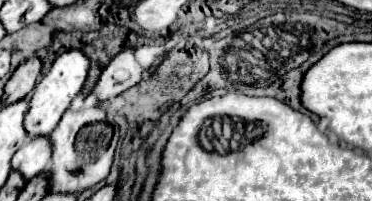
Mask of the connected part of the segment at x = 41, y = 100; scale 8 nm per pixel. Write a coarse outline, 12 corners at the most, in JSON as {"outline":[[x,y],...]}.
{"outline":[[55,59],[31,91],[23,127],[47,137],[81,91],[89,59]]}

